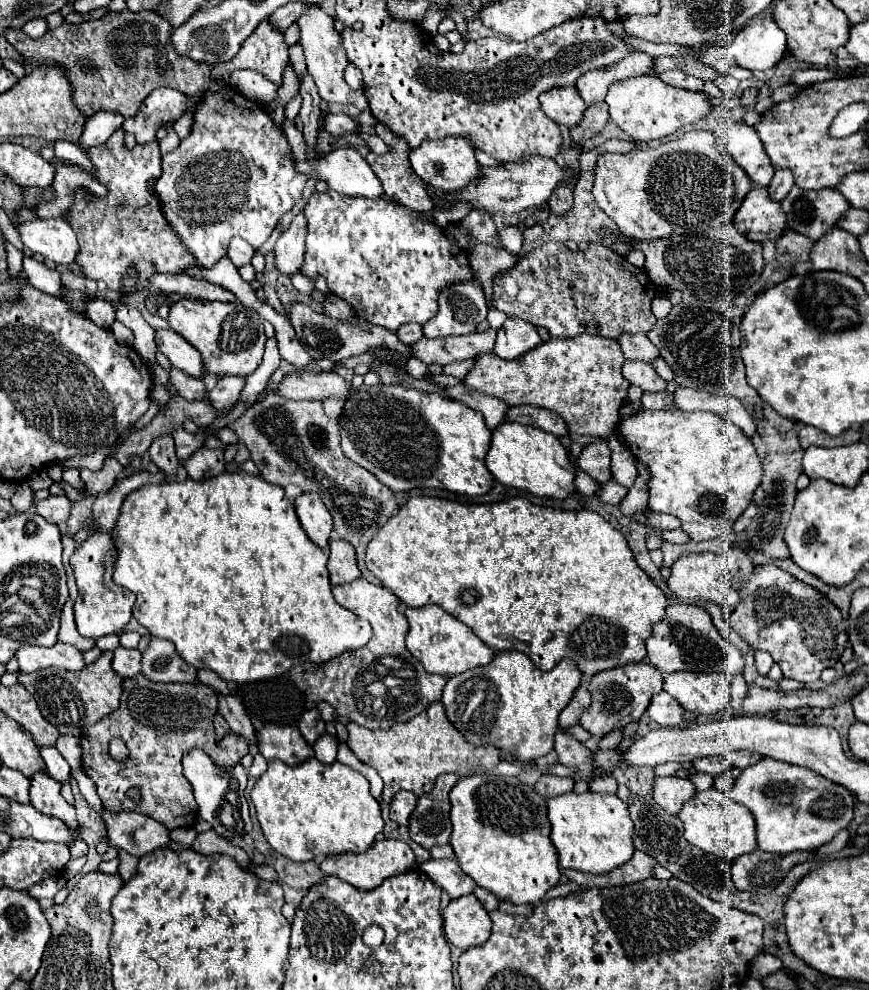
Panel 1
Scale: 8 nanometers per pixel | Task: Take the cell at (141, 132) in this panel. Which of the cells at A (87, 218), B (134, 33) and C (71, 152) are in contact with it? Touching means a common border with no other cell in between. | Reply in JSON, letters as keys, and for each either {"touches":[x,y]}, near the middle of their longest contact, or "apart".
{"A":{"touches":[147,143]},"B":{"touches":[157,88]},"C":"apart"}

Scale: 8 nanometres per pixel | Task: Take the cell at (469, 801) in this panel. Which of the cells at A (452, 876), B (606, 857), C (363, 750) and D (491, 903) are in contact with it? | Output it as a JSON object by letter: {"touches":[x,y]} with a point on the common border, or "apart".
{"A":{"touches":[465,872]},"B":{"touches":[550,835]},"C":{"touches":[473,774]},"D":{"touches":[490,891]}}

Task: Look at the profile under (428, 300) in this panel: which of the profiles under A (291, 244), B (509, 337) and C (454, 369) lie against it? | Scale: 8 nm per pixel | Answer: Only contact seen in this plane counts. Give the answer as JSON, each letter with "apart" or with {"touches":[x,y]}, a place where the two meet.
{"A":{"touches":[305,239]},"B":"apart","C":"apart"}

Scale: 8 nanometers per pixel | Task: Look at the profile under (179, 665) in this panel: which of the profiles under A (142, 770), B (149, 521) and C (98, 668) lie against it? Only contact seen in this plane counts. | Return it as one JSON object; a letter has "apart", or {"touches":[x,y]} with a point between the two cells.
{"A":{"touches":[167,682]},"B":{"touches":[176,651]},"C":"apart"}

